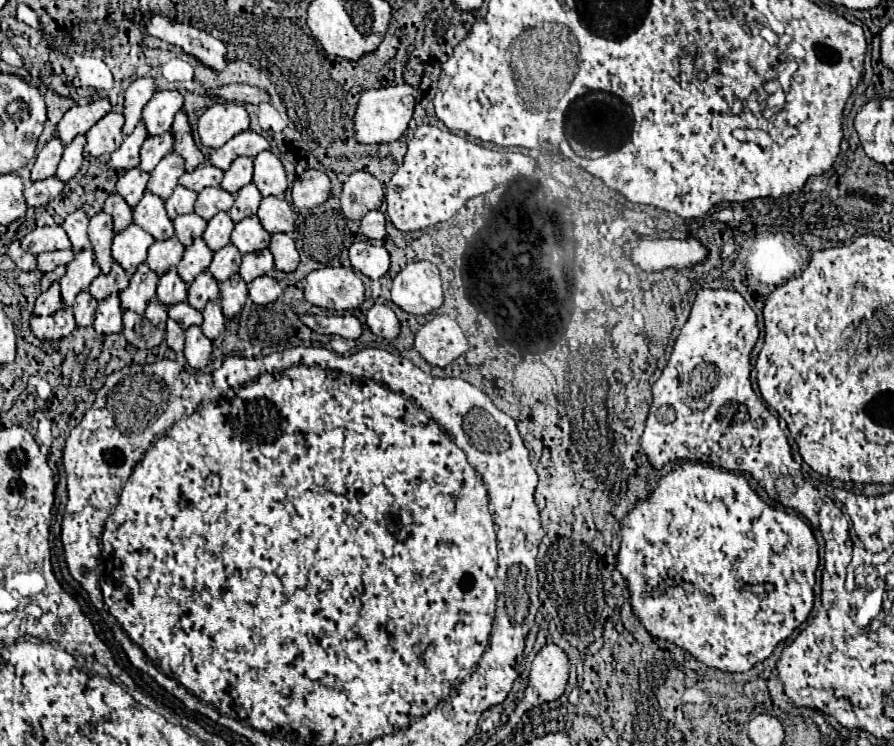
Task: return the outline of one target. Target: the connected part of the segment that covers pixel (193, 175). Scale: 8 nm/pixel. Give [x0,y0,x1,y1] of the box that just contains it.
[178,162,224,192]

